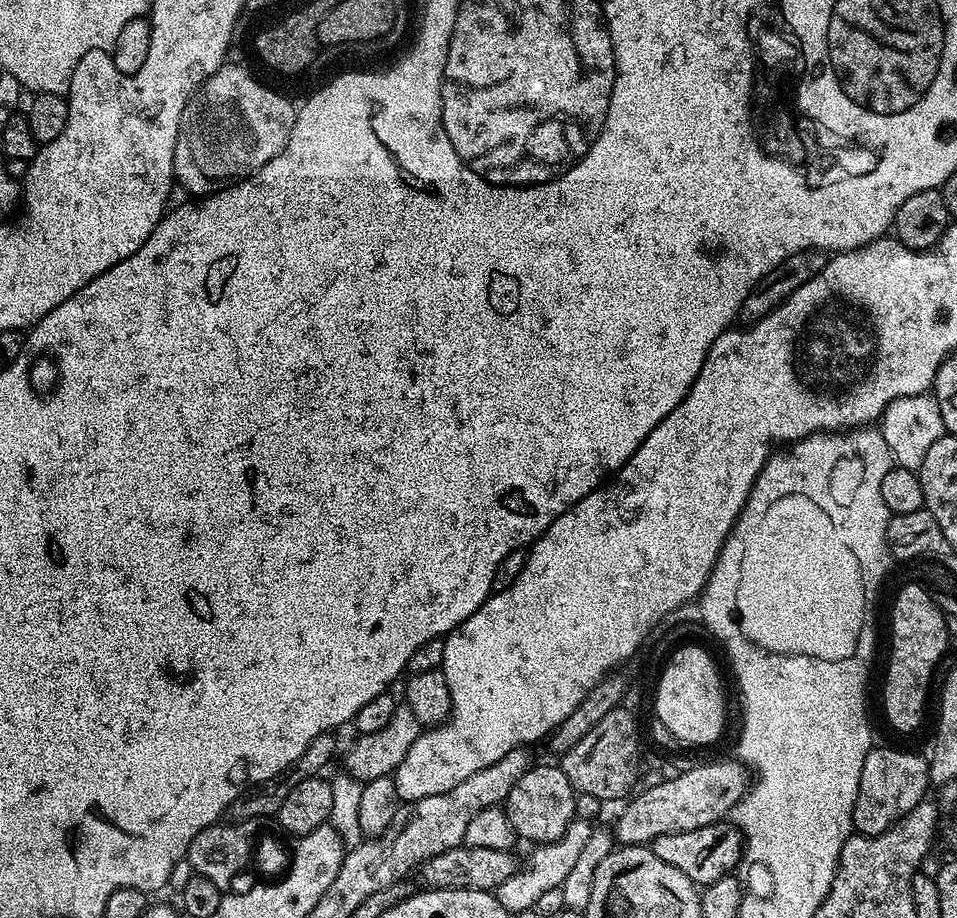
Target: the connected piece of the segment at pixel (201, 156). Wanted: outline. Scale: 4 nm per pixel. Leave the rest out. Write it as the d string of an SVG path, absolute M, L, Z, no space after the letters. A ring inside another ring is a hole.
M225 63L209 80L205 80L196 89L180 119L178 138L174 146L174 166L172 167L175 179L188 193L196 198L207 198L214 192L220 192L241 180L247 180L266 162L276 156L276 150L284 142L284 138L291 129L292 110L280 97L273 96L264 88L257 87L248 78L247 67Z

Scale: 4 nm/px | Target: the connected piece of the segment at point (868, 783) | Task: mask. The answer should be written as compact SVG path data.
M873 747L862 766L862 778L858 782L858 798L852 811L852 826L859 835L877 836L903 820L914 806L929 795L928 764L919 751L903 752L900 748Z

